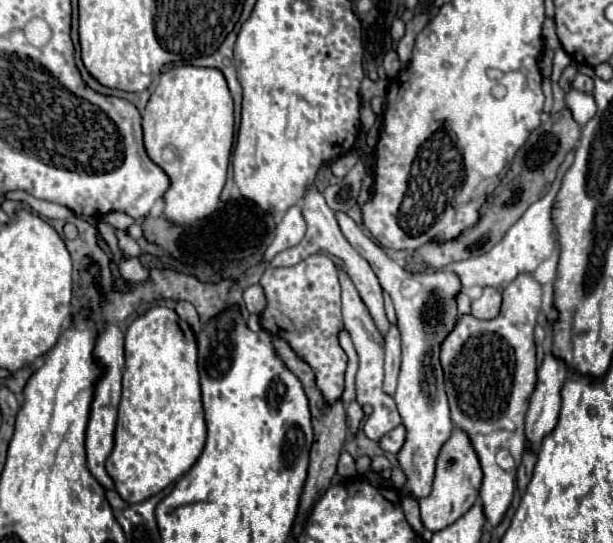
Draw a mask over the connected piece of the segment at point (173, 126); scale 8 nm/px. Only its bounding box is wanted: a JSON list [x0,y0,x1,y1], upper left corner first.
[143,66,233,224]

